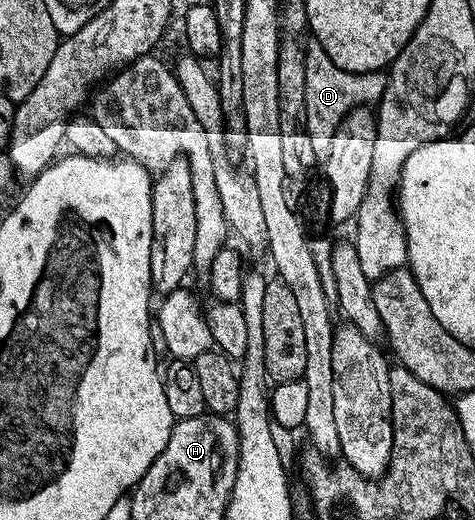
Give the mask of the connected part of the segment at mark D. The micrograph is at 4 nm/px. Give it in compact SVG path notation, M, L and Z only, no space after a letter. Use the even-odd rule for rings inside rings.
M314 38L308 39L305 47L305 131L309 134L309 142L313 142L313 150L316 157L326 158L329 154L329 146L333 146L333 134L337 134L337 126L352 112L354 108L378 105L379 99L387 88L387 78L383 72L350 72L341 70L329 54Z

